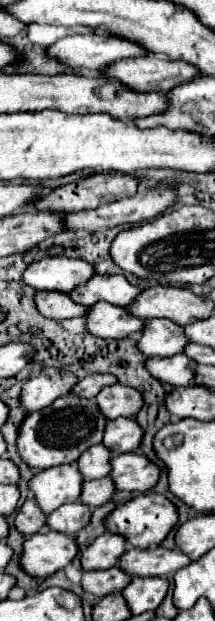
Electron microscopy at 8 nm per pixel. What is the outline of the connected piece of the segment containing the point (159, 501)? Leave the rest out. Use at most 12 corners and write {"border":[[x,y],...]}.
{"border":[[137,495],[103,519],[105,531],[147,549],[177,523],[175,505]]}

